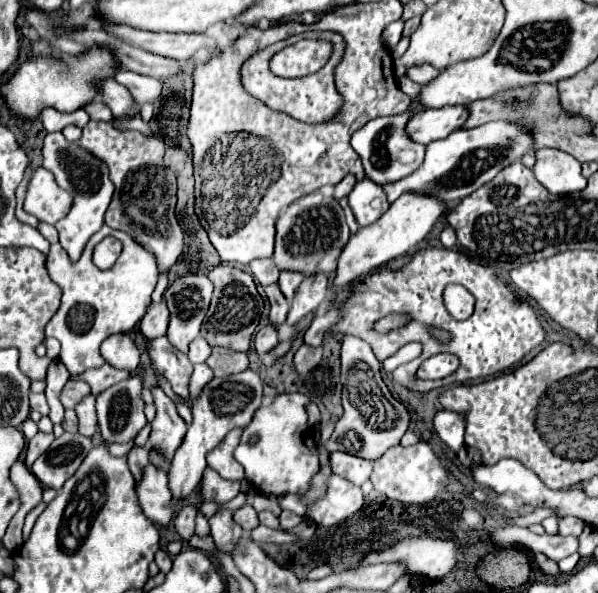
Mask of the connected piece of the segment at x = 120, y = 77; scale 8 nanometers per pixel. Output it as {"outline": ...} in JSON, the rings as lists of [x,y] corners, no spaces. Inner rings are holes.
{"outline":[[[118,69],[116,75],[114,75],[114,79],[120,85],[124,85],[130,91],[132,99],[136,99],[138,103],[150,103],[150,101],[154,101],[160,95],[160,91],[162,91],[162,81],[148,79],[144,75],[134,73],[134,71]]]}

